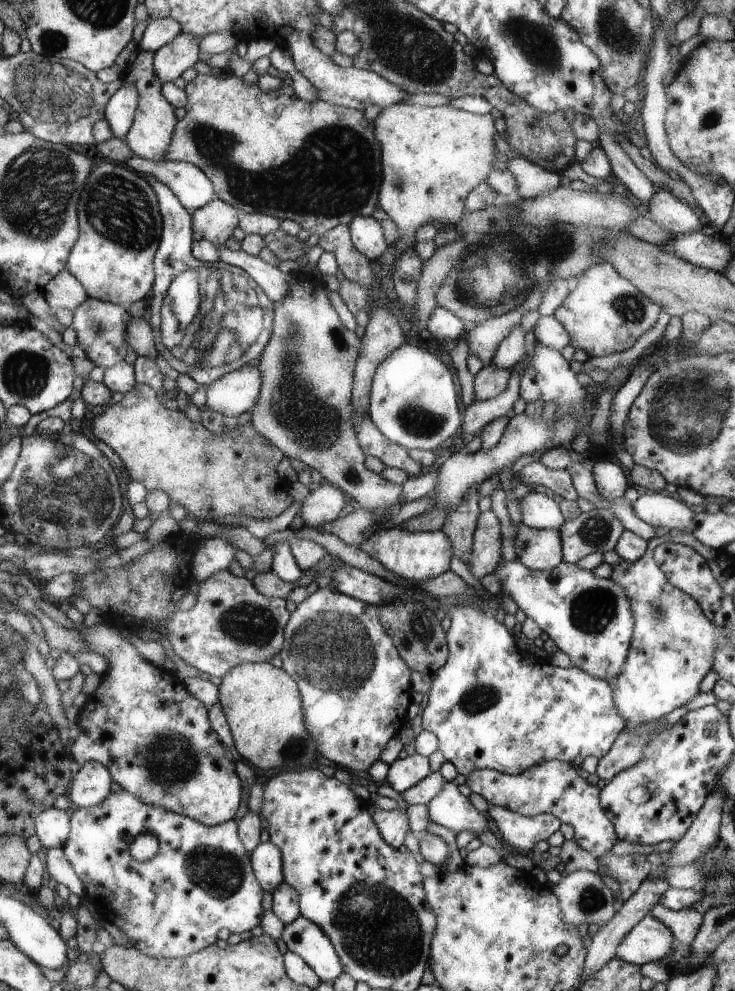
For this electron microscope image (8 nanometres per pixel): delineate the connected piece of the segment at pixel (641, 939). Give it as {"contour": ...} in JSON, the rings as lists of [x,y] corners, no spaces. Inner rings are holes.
{"contour":[[[648,914],[621,940],[616,957],[640,966],[646,962],[663,961],[673,951],[674,943],[672,931]]]}

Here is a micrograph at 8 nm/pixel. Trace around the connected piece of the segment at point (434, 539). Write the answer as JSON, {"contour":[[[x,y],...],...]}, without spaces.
{"contour":[[[401,526],[382,528],[374,531],[367,541],[360,543],[359,547],[379,560],[380,564],[390,572],[394,572],[403,579],[410,578],[416,582],[440,576],[450,568],[450,562],[452,562],[452,543],[442,529],[410,532]]]}

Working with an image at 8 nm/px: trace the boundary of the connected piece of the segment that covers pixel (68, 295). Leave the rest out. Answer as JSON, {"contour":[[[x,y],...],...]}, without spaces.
{"contour":[[[67,269],[59,272],[41,291],[53,310],[76,310],[89,296],[80,281]]]}

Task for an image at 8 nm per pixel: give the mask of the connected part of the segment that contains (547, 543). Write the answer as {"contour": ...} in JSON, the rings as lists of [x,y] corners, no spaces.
{"contour":[[[522,523],[515,536],[516,560],[533,571],[550,570],[562,563],[562,545],[556,529],[535,529]]]}

